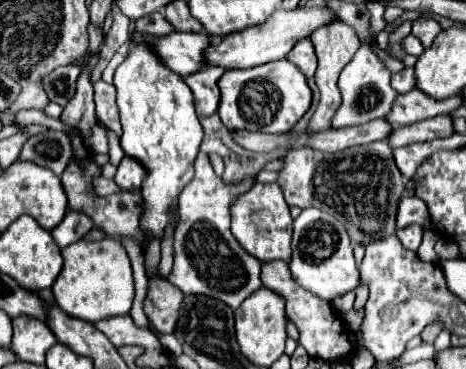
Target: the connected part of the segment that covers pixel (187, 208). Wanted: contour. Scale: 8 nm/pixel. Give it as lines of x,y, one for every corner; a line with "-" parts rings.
199,152
195,160
195,178
179,196
179,222
175,228
175,266
169,274
169,282
175,284
183,294
201,294
213,296
233,310
257,288
261,288
259,268
261,262
237,244
229,230
229,206
241,194
247,192
255,178
245,180
243,184
225,184
211,168
211,162
205,152

